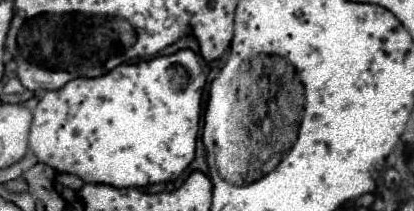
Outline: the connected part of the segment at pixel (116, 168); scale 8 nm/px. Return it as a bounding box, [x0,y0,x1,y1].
[29,50,205,188]

